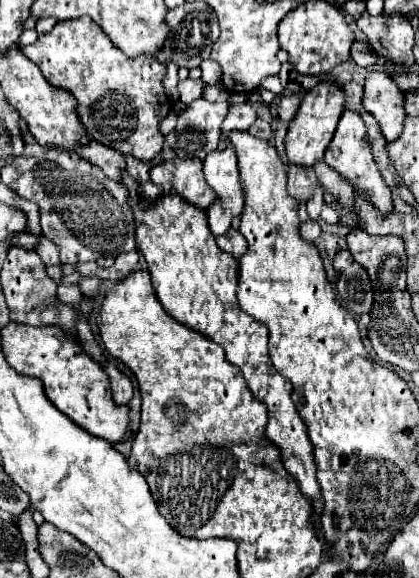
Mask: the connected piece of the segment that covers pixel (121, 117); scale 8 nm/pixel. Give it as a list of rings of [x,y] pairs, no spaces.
[[[78,17],[70,21],[60,21],[52,29],[52,33],[40,35],[34,45],[22,47],[22,53],[32,59],[44,73],[46,81],[54,87],[62,87],[70,91],[78,101],[78,117],[84,127],[88,127],[88,135],[102,145],[110,145],[124,155],[132,155],[140,161],[152,161],[162,153],[164,135],[160,133],[160,121],[172,111],[172,101],[166,97],[162,79],[166,75],[166,67],[158,63],[154,57],[140,55],[136,59],[126,57],[118,47],[114,47],[102,29],[90,21],[90,17]]]

